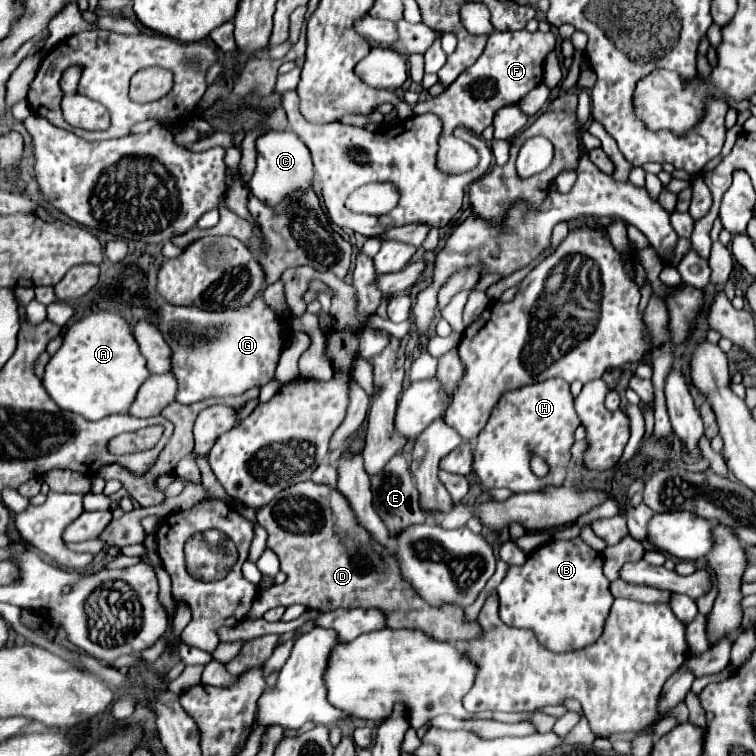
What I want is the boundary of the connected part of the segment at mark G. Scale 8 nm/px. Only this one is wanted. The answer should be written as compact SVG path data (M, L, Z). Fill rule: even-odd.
M262 295L250 307L224 313L164 305L158 327L172 347L172 375L178 379L178 403L184 405L206 397L240 395L252 387L262 387L274 379L274 369L284 347L280 319L262 301ZM194 333L200 333L200 337Z

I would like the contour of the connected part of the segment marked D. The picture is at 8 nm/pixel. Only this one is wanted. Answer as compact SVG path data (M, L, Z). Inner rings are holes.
M312 481L296 483L284 491L280 491L268 505L256 509L258 523L268 531L268 549L272 549L280 559L280 569L288 575L282 585L272 585L268 591L260 591L246 615L248 621L262 619L262 615L274 607L288 607L294 603L306 605L308 609L354 609L354 607L376 607L386 613L386 627L390 629L424 629L442 641L472 641L482 637L482 627L478 621L466 621L466 609L454 603L446 603L442 607L432 607L426 599L418 595L418 591L406 583L400 571L400 563L392 547L380 545L356 519L348 499L336 489L328 485L316 485Z

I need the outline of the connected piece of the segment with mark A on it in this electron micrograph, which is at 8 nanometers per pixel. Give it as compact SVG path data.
M92 313L78 323L74 323L66 335L62 347L56 351L56 355L48 361L46 373L44 373L44 387L48 395L58 403L58 407L66 411L76 411L84 419L96 421L104 419L114 413L128 413L130 405L136 399L136 393L140 385L150 377L150 371L146 367L146 359L140 353L138 343L134 341L132 327L114 313Z

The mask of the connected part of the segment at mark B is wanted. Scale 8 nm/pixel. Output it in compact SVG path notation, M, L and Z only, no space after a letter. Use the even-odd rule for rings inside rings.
M582 537L572 541L550 541L528 555L520 567L510 567L498 585L500 619L510 627L532 629L538 641L550 651L574 651L598 639L612 607L610 581L602 573L600 555L584 543Z

